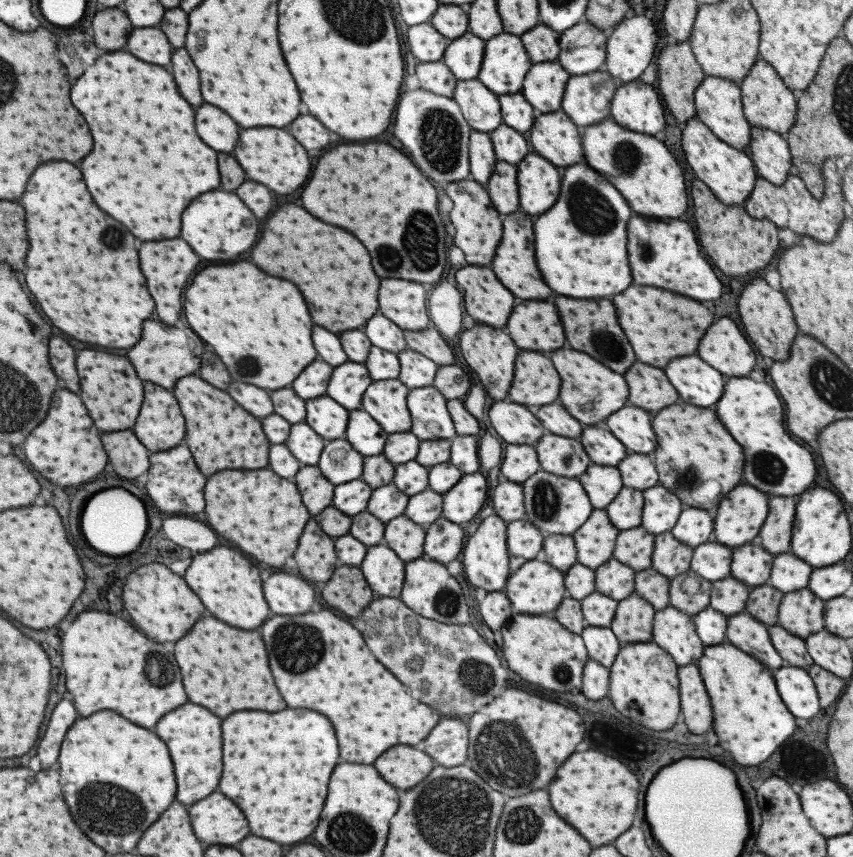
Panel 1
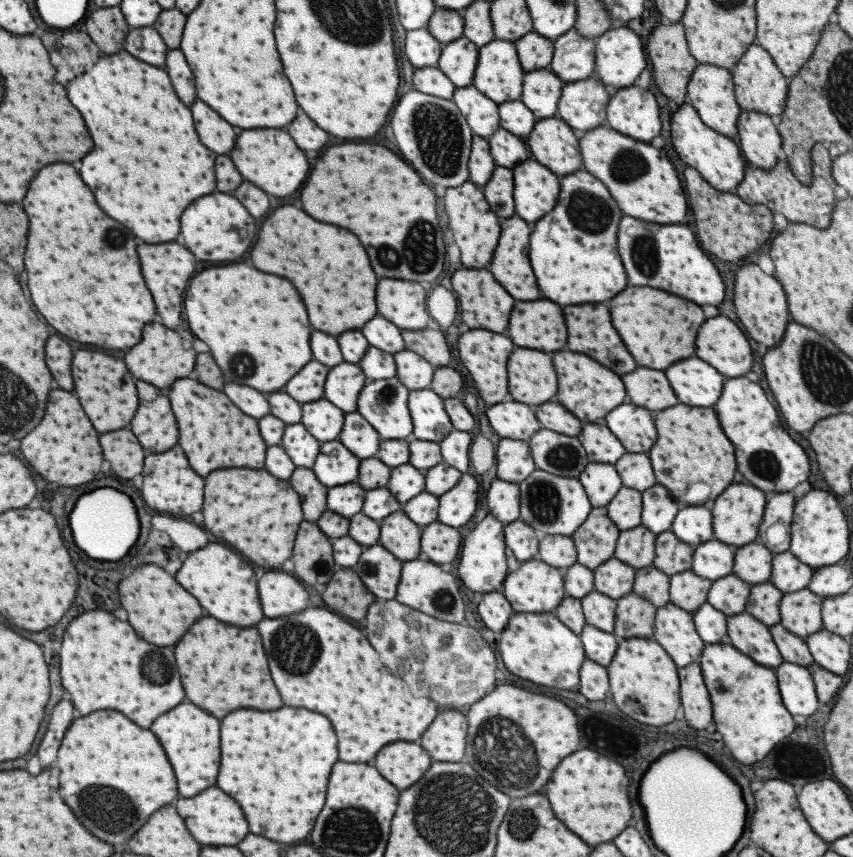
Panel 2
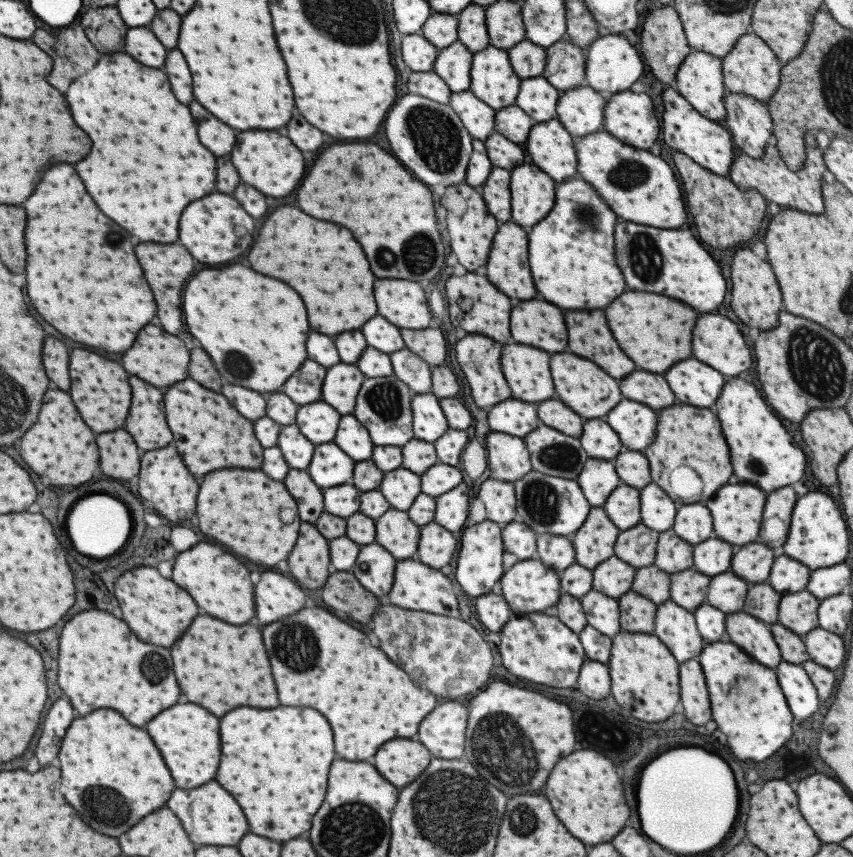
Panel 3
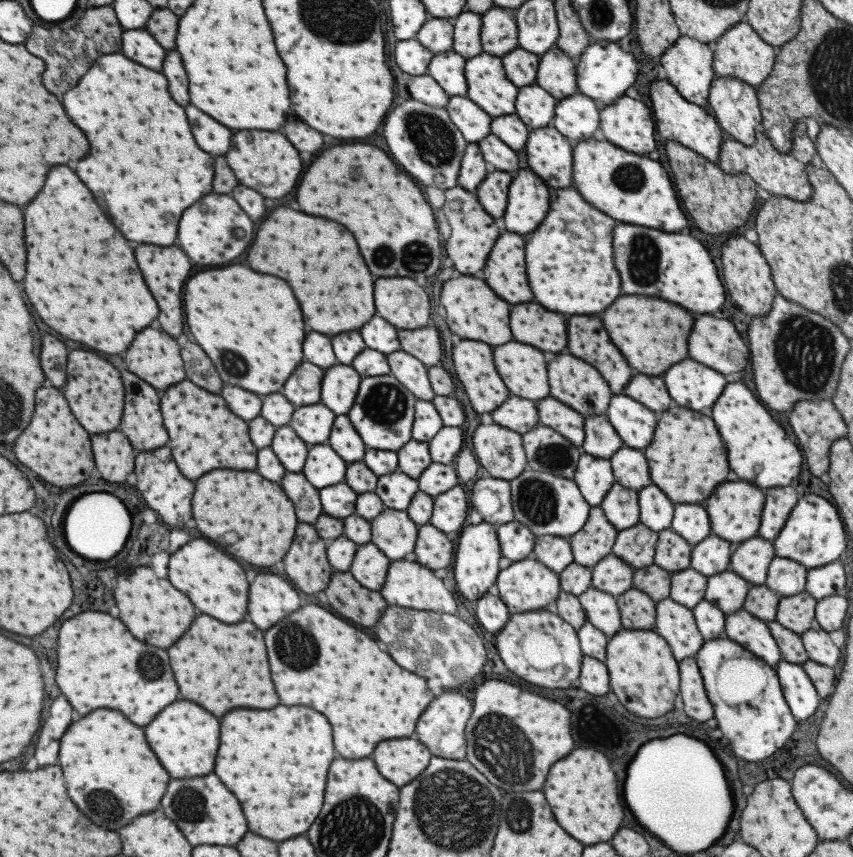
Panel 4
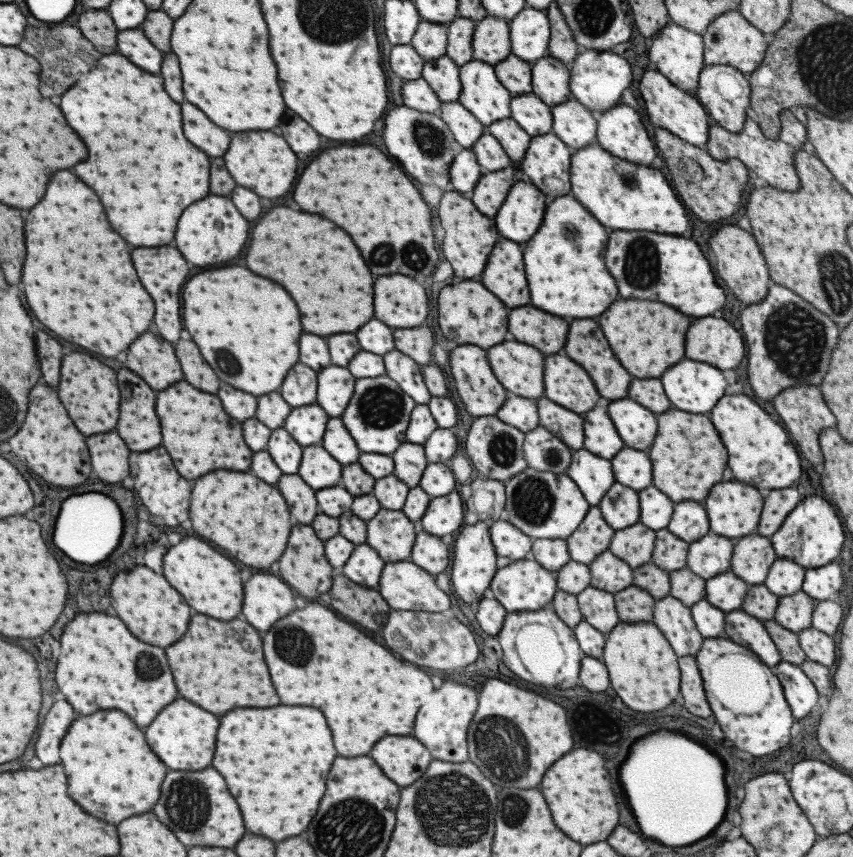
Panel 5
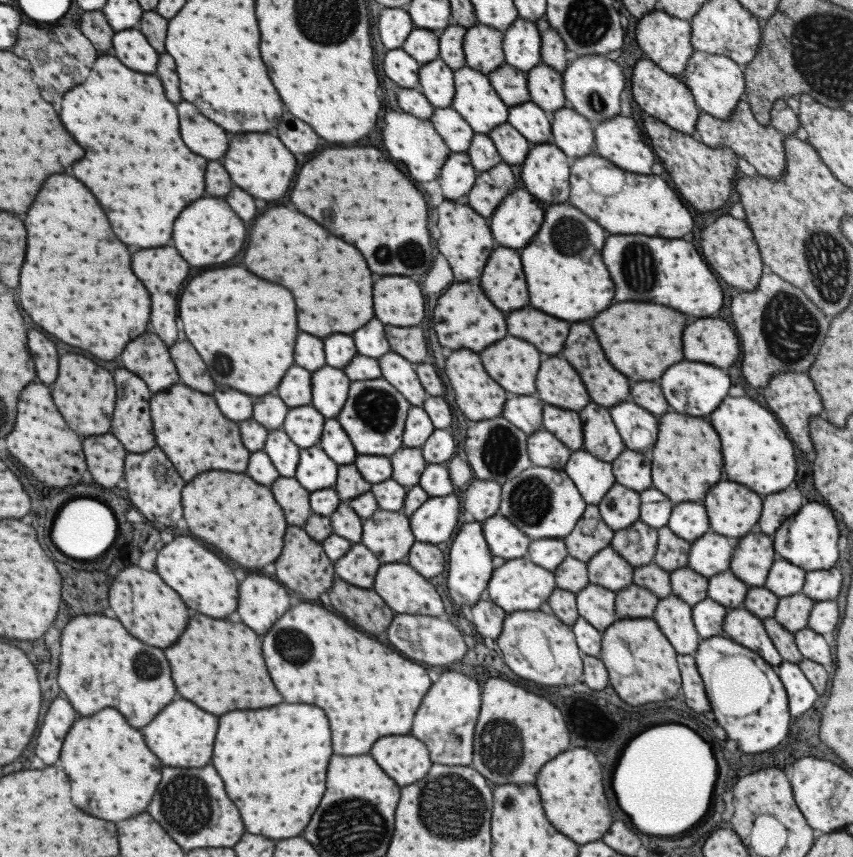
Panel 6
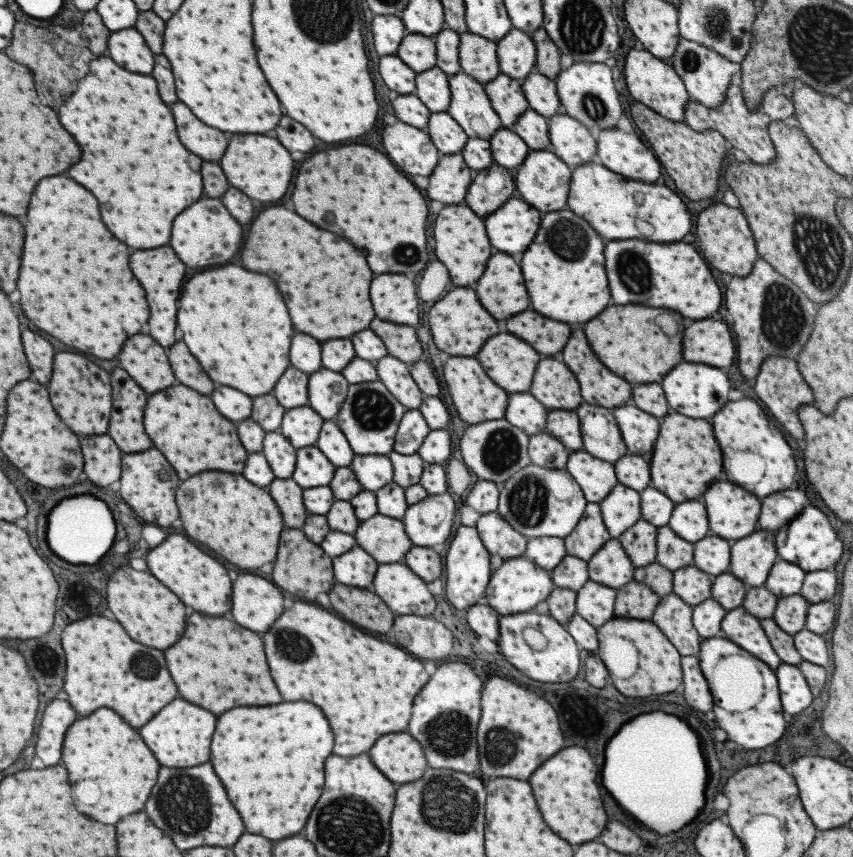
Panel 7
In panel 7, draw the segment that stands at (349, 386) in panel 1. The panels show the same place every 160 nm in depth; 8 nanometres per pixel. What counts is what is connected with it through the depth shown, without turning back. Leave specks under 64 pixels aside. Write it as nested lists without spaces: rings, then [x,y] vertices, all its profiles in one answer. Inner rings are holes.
[[[321,367],[309,376],[307,405],[323,421],[331,421],[339,413],[348,386],[341,373]]]

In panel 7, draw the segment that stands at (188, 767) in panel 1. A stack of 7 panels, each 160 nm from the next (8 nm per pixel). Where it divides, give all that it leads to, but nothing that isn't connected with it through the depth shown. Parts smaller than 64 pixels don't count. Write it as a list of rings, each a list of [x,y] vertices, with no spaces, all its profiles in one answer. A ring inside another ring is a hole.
[[[173,700],[167,706],[163,706],[159,714],[155,714],[145,726],[139,728],[139,736],[161,766],[197,766],[209,760],[209,740],[213,734],[213,726],[215,716],[211,712],[193,706],[185,700]]]

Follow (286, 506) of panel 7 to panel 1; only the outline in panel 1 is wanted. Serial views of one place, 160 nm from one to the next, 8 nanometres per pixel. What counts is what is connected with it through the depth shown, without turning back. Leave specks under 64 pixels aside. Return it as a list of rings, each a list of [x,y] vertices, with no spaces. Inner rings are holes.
[[[317,466],[301,468],[295,474],[295,484],[301,494],[301,502],[307,508],[307,512],[319,514],[323,508],[331,505],[334,484],[319,474]]]

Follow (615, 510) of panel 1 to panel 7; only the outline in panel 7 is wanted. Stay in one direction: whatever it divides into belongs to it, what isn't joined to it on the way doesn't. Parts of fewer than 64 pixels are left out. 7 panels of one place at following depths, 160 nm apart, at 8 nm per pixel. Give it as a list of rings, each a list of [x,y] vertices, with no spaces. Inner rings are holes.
[[[617,483],[598,503],[603,525],[612,538],[640,520],[640,493]]]

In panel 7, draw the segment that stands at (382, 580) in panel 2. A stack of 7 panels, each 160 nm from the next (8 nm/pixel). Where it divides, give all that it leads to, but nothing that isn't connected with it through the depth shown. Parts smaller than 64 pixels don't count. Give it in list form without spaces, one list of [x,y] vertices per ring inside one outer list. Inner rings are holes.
[[[355,544],[349,552],[332,558],[332,575],[339,584],[369,588],[377,565],[369,554]]]

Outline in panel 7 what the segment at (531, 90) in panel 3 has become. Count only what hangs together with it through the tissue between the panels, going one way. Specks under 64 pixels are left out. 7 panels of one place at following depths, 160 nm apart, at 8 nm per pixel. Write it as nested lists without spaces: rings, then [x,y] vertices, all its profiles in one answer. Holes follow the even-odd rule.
[[[524,110],[510,128],[521,140],[534,150],[551,150],[548,137],[548,119],[534,110]]]

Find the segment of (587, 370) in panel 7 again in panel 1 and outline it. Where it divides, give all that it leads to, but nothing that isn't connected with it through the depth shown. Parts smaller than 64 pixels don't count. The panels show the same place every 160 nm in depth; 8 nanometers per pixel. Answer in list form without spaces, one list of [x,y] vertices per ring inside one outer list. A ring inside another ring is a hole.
[[[555,296],[555,308],[561,318],[563,332],[567,334],[565,340],[571,344],[573,350],[581,350],[601,362],[603,366],[611,368],[617,374],[623,374],[635,360],[631,346],[627,344],[621,328],[617,326],[617,316],[613,310],[613,304],[609,300],[575,300],[575,298],[561,298]]]

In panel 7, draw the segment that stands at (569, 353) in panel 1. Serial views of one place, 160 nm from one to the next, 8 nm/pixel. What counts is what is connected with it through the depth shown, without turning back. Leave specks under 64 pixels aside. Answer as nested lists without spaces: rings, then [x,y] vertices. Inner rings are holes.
[[[551,358],[537,364],[529,392],[548,410],[574,410],[581,404],[581,392],[573,374]]]

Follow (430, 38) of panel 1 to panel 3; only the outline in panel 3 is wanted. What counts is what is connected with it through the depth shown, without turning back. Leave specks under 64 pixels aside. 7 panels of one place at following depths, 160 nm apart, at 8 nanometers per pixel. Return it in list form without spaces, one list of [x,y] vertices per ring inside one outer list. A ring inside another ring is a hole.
[[[411,33],[403,36],[401,40],[401,56],[407,68],[411,71],[431,71],[436,57],[435,46],[425,41],[424,36],[419,33]]]

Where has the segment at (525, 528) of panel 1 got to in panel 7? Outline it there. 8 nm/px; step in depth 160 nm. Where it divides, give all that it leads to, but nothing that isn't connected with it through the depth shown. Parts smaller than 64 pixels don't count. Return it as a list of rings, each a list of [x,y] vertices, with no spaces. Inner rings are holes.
[[[496,511],[479,515],[474,527],[478,532],[482,545],[490,556],[500,556],[504,560],[521,557],[525,552],[527,537],[513,530],[512,526],[507,525],[504,518],[499,516]]]

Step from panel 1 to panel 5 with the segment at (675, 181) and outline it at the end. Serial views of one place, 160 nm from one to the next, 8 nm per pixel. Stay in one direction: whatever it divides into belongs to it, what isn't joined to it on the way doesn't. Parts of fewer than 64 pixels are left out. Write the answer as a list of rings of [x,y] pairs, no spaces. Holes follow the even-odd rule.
[[[596,142],[578,148],[570,156],[568,173],[570,193],[574,199],[585,210],[589,210],[589,214],[597,222],[601,222],[607,228],[613,228],[613,230],[651,230],[651,232],[659,232],[659,234],[681,234],[681,232],[687,232],[691,226],[687,212],[683,210],[675,192],[671,190],[671,186],[667,184],[667,180],[663,178],[663,174],[659,170],[621,160],[603,150]]]

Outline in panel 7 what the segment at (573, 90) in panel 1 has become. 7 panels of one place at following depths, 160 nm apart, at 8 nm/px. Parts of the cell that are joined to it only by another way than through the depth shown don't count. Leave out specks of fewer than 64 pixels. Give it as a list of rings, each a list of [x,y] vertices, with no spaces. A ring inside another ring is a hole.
[[[557,112],[548,119],[548,137],[551,151],[568,167],[595,160],[596,141],[581,122]]]

